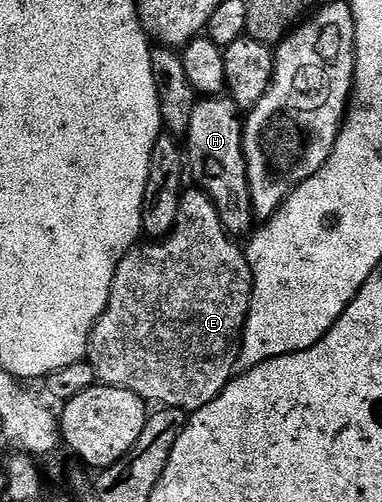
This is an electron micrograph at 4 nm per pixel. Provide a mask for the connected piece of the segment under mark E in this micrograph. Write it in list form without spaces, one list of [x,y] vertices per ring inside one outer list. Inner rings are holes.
[[[202,189],[194,190],[184,190],[177,225],[171,230],[170,235],[164,235],[158,241],[140,242],[131,248],[131,251],[121,261],[121,265],[117,265],[113,277],[113,289],[109,293],[109,305],[105,313],[101,313],[93,329],[89,348],[91,368],[94,369],[96,380],[102,386],[129,389],[137,393],[137,397],[141,397],[148,405],[162,405],[188,413],[197,412],[205,405],[209,405],[209,401],[219,396],[235,378],[239,361],[239,345],[243,341],[243,326],[247,324],[247,314],[251,308],[251,270],[244,248],[238,247],[235,244],[238,242],[227,234],[225,225],[221,225],[221,217],[217,213],[215,202],[208,197],[207,192]]]

